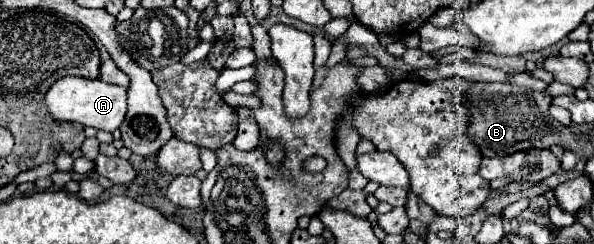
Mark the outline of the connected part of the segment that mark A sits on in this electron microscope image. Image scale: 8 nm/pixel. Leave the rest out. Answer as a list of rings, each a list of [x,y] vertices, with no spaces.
[[[64,77],[58,79],[46,93],[46,109],[58,121],[72,121],[80,125],[90,125],[94,129],[116,131],[126,115],[126,87],[102,83],[102,79],[82,79],[82,77]]]

